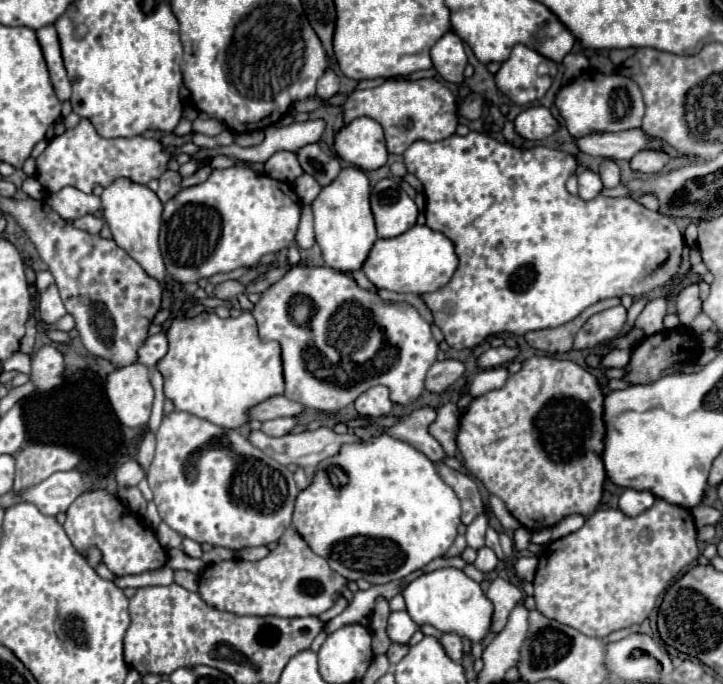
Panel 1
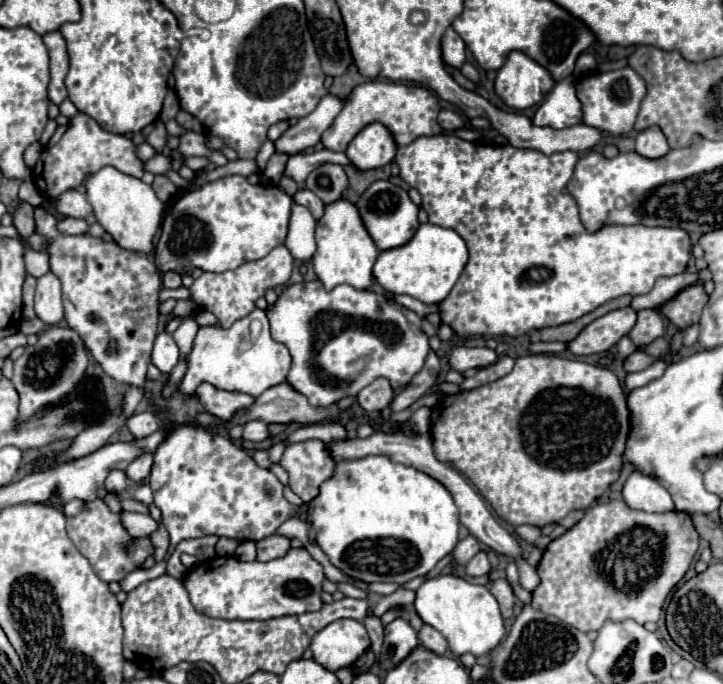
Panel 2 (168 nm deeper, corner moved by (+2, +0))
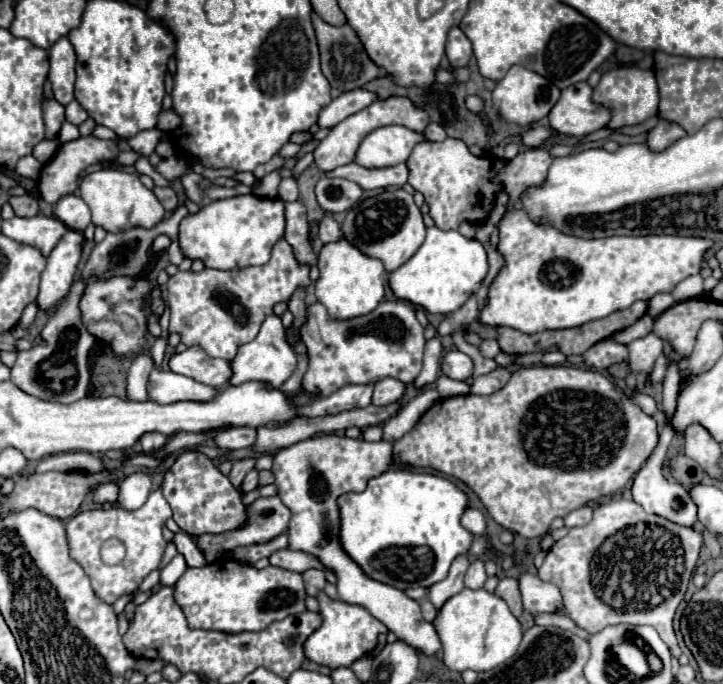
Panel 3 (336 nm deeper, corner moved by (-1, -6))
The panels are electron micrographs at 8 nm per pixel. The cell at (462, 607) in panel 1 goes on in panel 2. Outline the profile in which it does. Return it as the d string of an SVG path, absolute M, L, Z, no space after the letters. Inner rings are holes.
M455 574L425 580L415 592L413 604L419 618L447 638L449 650L455 656L461 656L465 652L471 652L473 656L481 656L493 650L505 636L503 618L493 594L485 586L471 584Z

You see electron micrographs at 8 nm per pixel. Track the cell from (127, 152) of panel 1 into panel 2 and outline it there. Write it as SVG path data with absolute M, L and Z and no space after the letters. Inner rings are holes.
M77 112L69 120L69 126L61 136L61 140L51 148L43 148L41 158L33 168L33 182L45 196L55 198L69 188L79 188L89 174L95 174L103 166L113 166L123 174L129 174L135 178L141 178L145 172L145 164L139 160L137 148L127 136L105 132L99 128L99 124L91 116Z

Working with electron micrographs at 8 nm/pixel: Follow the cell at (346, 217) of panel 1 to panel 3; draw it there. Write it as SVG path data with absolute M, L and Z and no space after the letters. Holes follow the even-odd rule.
M344 238L340 242L326 244L318 256L320 278L316 282L316 298L334 320L352 320L372 312L384 298L386 270L376 258L364 256L358 248L348 244Z

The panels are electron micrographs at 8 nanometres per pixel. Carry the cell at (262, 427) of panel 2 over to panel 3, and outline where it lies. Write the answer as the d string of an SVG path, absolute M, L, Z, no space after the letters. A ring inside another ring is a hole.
M224 428L220 430L214 438L218 448L222 450L238 450L238 448L248 448L256 440L256 430L254 428Z

